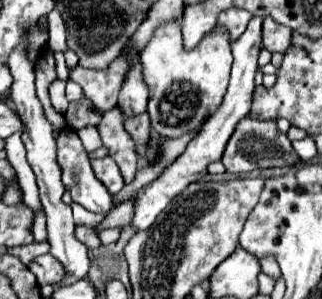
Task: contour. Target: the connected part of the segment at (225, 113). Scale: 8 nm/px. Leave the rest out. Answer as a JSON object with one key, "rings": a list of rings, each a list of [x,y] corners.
{"rings":[[[253,17],[251,23],[247,25],[245,33],[237,39],[231,41],[231,49],[233,49],[233,71],[231,71],[231,81],[227,87],[227,95],[223,99],[223,105],[217,109],[217,113],[213,113],[203,129],[199,131],[199,135],[195,135],[191,139],[191,143],[187,145],[187,149],[175,159],[175,163],[171,163],[155,181],[147,183],[141,191],[139,191],[139,199],[135,205],[135,217],[133,217],[133,225],[135,229],[147,229],[155,223],[155,219],[159,217],[159,213],[167,207],[167,203],[171,203],[171,199],[181,193],[189,183],[199,181],[207,175],[207,165],[213,161],[219,161],[223,155],[223,149],[235,129],[235,125],[239,123],[239,119],[243,119],[249,111],[251,111],[251,95],[253,95],[253,79],[257,73],[257,57],[261,51],[261,19]]]}

